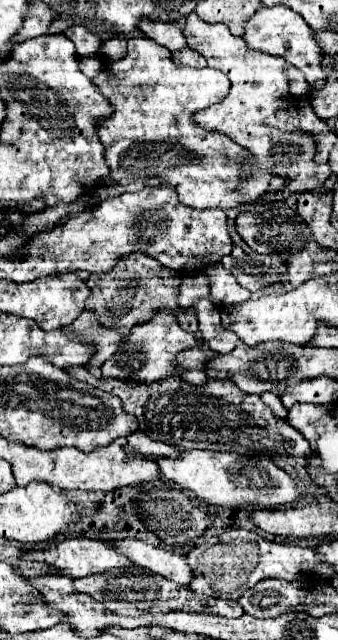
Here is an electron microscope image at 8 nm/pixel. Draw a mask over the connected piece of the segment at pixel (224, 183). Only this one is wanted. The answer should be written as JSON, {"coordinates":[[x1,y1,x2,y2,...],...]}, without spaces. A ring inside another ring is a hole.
{"coordinates":[[131,38,127,40,127,56,111,62,105,70,101,70,101,74,95,78,95,84,115,108,111,118,99,124,99,138,105,146,105,160,111,172,107,178,101,178,95,186,87,190,87,194,95,196,99,202,111,196,119,196,123,192,141,190,145,186,171,186,177,190,179,200,185,206,225,210,255,202,263,194,277,194,287,188,289,178,261,170,249,150,243,150,225,134,207,130,195,122,195,112,205,110,207,106,225,98,225,90,229,90,229,84,225,84,223,72,215,68,173,66,171,52,167,48,149,38]]}

